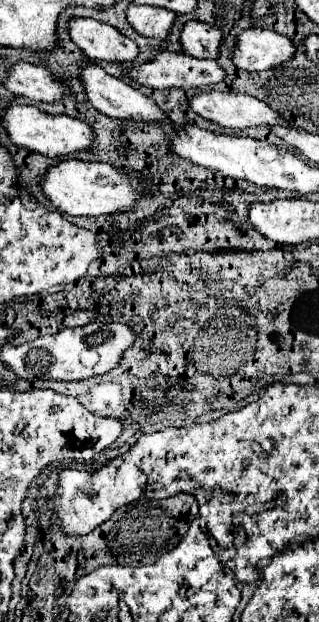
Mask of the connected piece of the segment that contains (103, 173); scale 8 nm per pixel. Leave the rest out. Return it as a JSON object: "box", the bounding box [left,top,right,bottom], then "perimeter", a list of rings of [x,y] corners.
{"box":[40,159,144,217],"perimeter":[[[66,159],[58,165],[48,167],[48,171],[40,181],[40,187],[48,197],[48,201],[62,213],[100,217],[100,215],[132,209],[136,197],[144,191],[140,177],[142,175],[138,171],[130,173],[128,169],[116,169],[108,163],[88,163],[78,159]]]}

